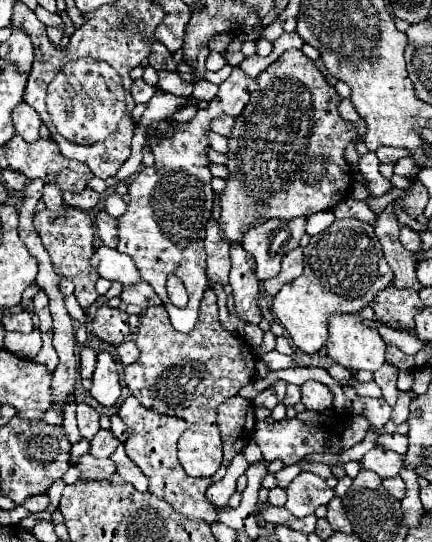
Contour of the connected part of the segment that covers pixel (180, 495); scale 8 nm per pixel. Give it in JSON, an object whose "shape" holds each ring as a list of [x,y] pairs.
{"shape":[[[129,396],[123,402],[123,406],[119,408],[119,418],[127,424],[127,432],[129,432],[129,438],[125,442],[125,452],[135,462],[135,466],[149,478],[149,492],[167,500],[173,506],[173,510],[177,510],[179,514],[183,514],[187,518],[201,518],[209,524],[217,522],[219,520],[217,510],[207,500],[205,492],[213,482],[217,482],[225,476],[227,466],[221,464],[219,472],[213,474],[211,478],[187,476],[183,466],[179,466],[179,460],[177,460],[177,440],[185,430],[185,422],[181,422],[179,418],[173,418],[173,416],[157,414],[155,410],[141,406],[133,396]]]}

